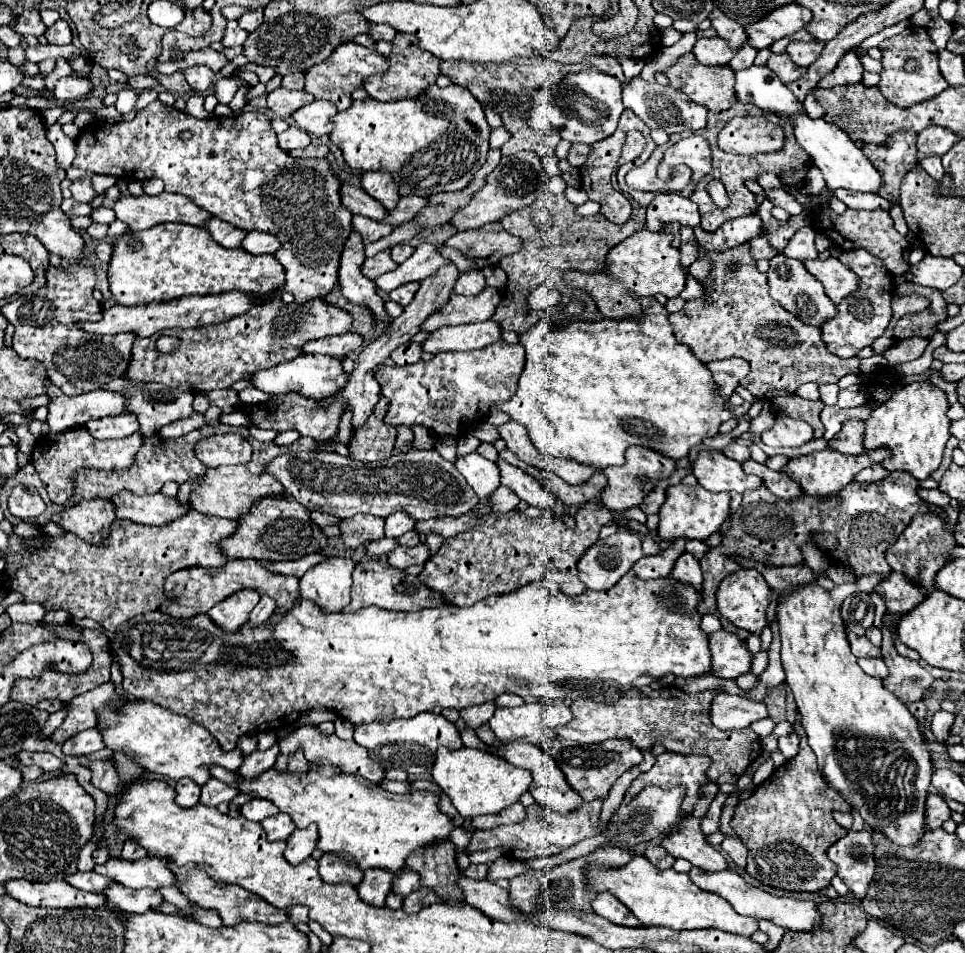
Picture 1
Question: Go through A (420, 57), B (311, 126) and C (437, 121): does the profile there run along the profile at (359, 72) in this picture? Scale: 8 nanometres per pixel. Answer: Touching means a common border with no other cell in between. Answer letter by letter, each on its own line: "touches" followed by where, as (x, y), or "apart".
A: touches (377, 74)
B: touches (329, 101)
C: touches (346, 108)

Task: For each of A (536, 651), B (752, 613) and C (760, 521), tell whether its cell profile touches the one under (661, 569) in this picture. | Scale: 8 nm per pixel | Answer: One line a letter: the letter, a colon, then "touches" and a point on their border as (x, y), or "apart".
A: touches (649, 578)
B: apart
C: apart

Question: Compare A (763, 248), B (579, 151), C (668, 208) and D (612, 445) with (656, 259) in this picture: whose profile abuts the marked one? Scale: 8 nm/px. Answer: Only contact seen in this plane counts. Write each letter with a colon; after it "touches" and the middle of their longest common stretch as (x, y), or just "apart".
A: apart
B: apart
C: touches (652, 231)
D: touches (627, 318)

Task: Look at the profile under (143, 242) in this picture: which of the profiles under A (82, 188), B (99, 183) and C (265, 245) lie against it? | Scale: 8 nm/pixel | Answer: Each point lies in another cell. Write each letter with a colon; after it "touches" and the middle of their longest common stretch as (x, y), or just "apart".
A: apart
B: apart
C: touches (255, 254)

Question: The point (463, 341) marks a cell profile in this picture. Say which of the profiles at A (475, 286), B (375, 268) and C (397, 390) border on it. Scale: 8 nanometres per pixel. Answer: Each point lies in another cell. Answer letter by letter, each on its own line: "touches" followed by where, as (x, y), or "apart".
A: apart
B: apart
C: touches (468, 350)

